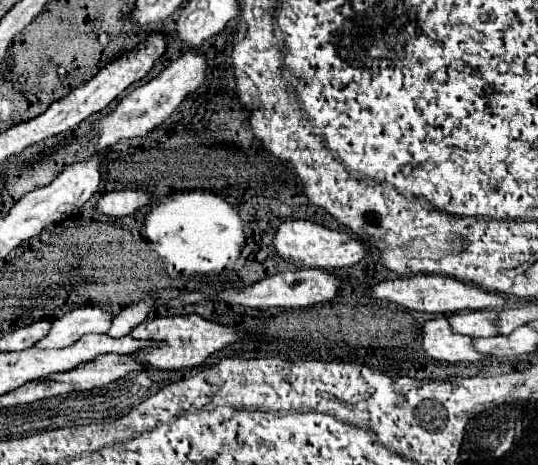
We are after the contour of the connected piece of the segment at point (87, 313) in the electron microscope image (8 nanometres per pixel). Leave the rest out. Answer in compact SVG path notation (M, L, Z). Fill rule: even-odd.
M76 308L72 312L66 312L62 318L54 318L50 334L34 348L66 348L72 346L84 334L106 334L110 330L112 318L114 314L104 308Z

